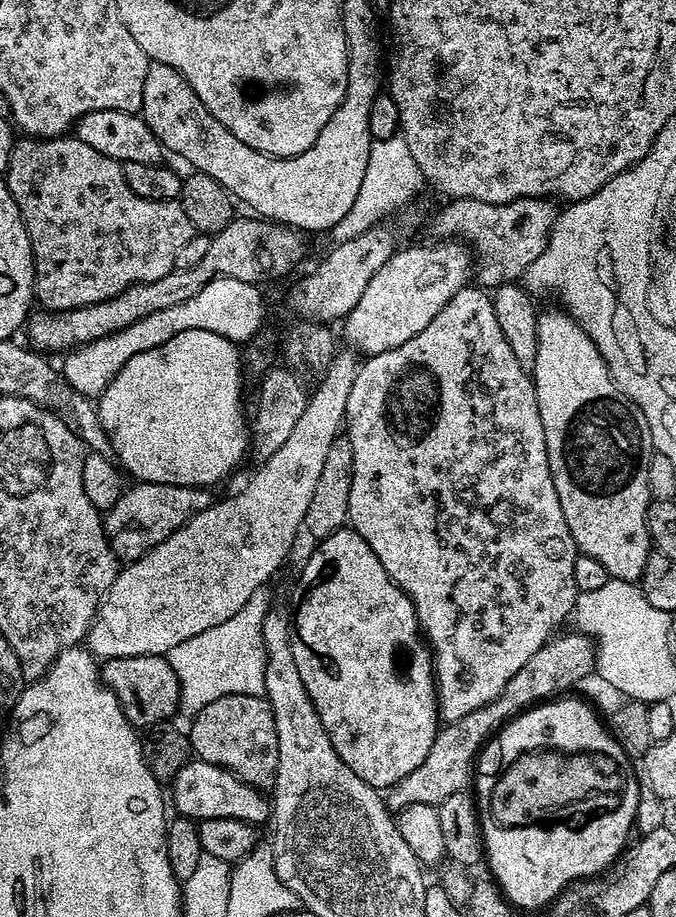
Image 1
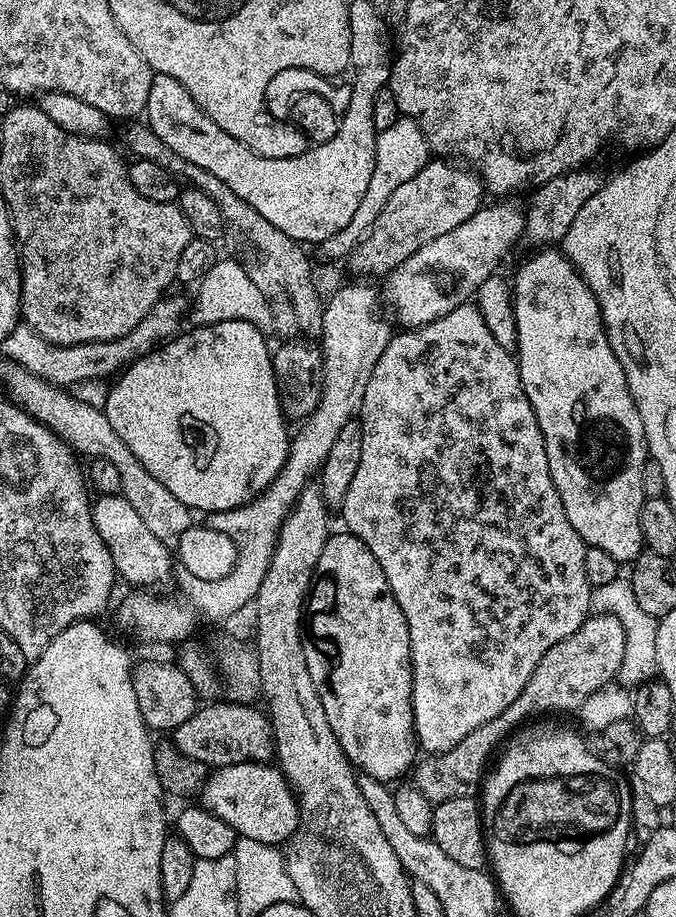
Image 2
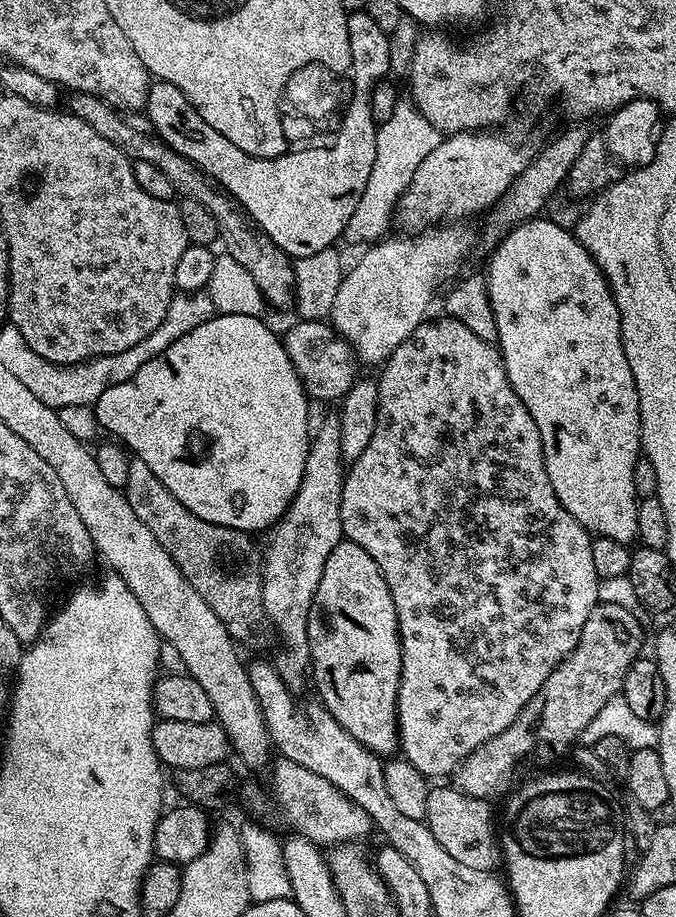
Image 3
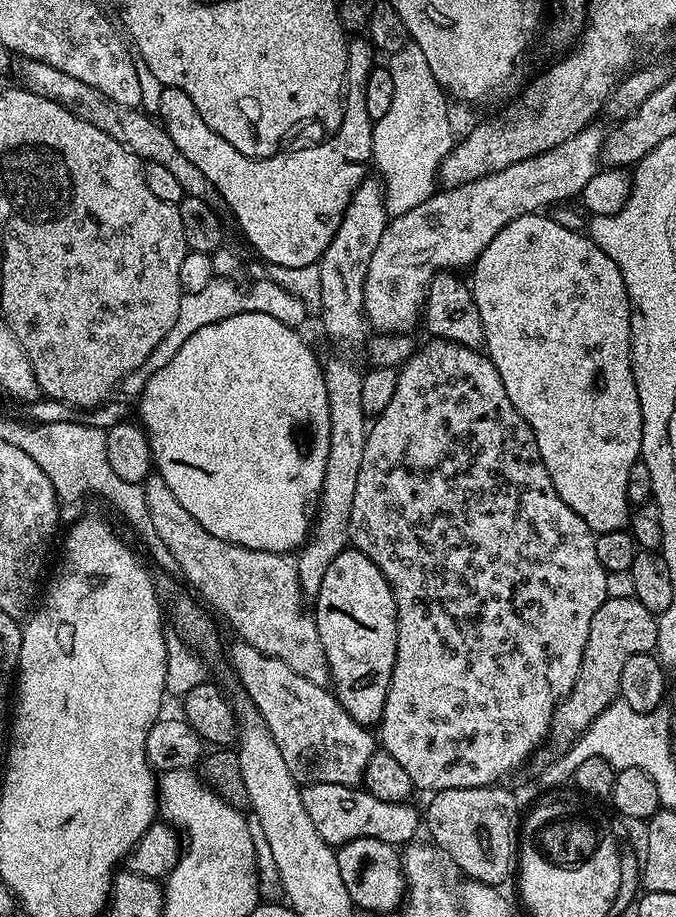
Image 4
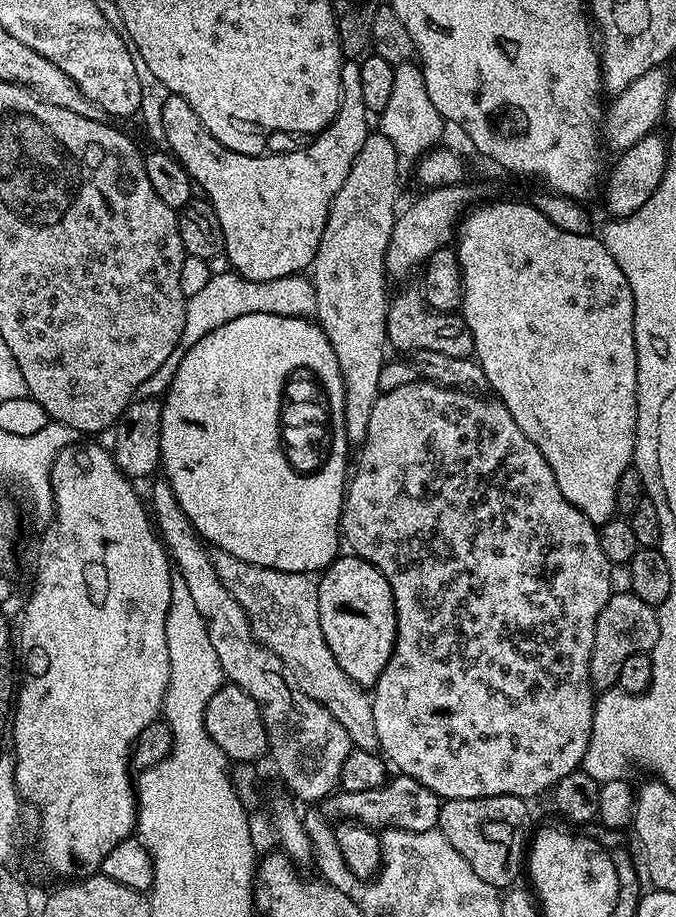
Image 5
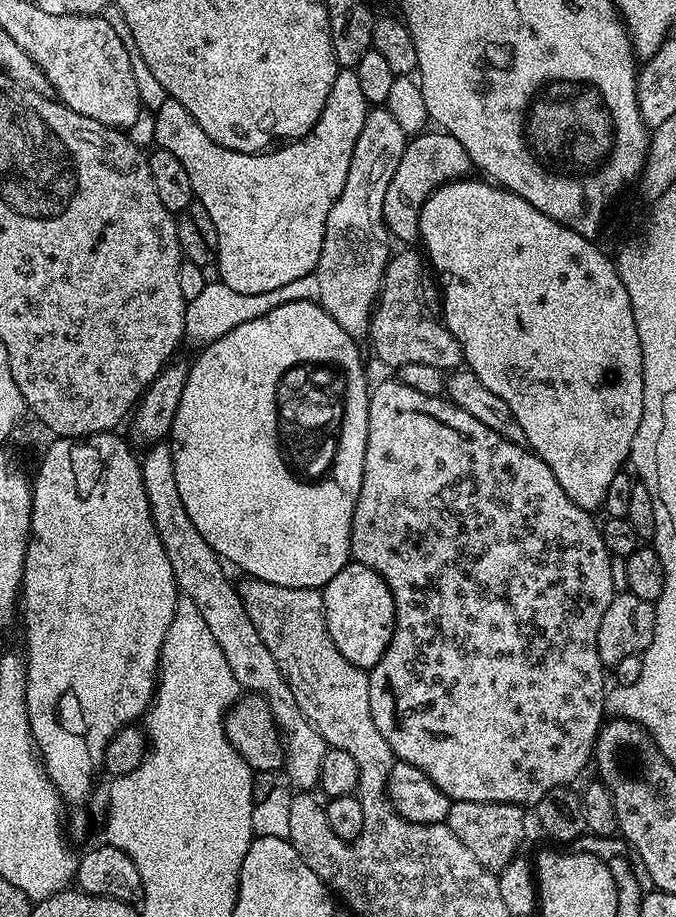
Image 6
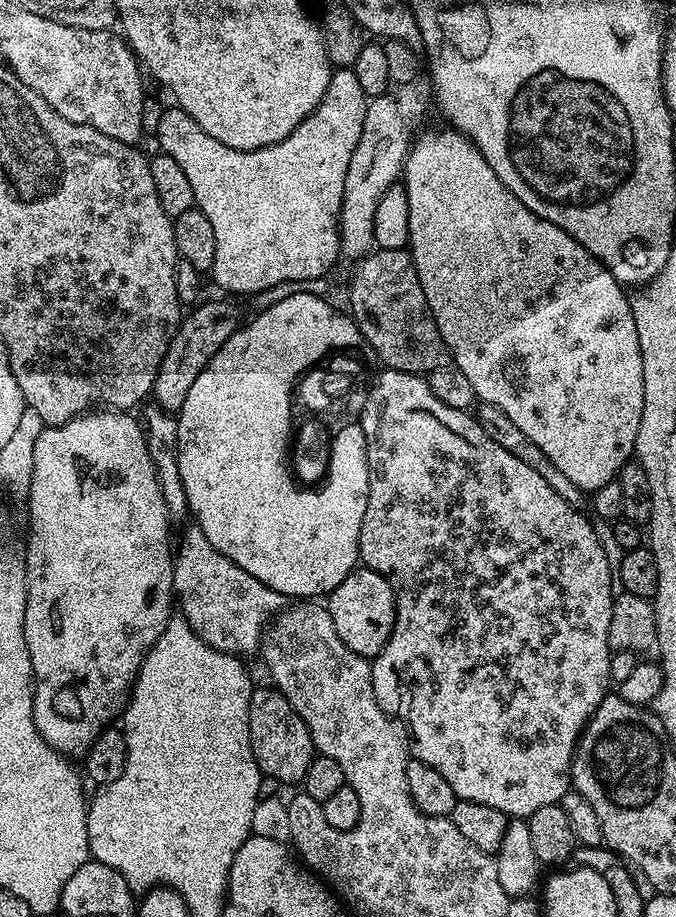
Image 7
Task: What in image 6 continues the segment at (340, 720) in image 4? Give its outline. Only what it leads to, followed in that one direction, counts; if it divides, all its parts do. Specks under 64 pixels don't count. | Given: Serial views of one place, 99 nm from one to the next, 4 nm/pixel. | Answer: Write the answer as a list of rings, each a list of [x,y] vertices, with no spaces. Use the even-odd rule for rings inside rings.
[[[171,443],[153,444],[145,452],[148,453],[140,460],[142,486],[146,490],[146,502],[150,502],[154,530],[158,530],[158,538],[162,538],[162,550],[166,550],[166,558],[170,558],[177,589],[188,596],[190,602],[198,606],[202,618],[206,618],[206,626],[210,626],[210,634],[214,634],[218,646],[222,646],[222,654],[226,654],[226,662],[230,662],[230,670],[234,670],[234,678],[241,689],[252,694],[262,694],[268,699],[280,738],[284,741],[282,772],[288,775],[287,783],[296,790],[315,789],[320,782],[322,758],[326,758],[328,744],[313,724],[300,713],[278,662],[274,662],[274,654],[266,650],[262,638],[256,633],[254,622],[250,622],[246,614],[237,585],[228,581],[220,557],[206,542],[206,538],[198,534],[194,522],[190,522],[190,514],[186,514],[186,506],[182,506],[178,482],[174,478]]]

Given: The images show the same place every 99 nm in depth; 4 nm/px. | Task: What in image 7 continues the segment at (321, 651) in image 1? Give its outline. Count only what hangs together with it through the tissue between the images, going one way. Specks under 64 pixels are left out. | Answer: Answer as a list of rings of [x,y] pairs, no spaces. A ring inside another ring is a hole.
[[[363,566],[353,568],[333,592],[327,593],[326,607],[330,618],[334,618],[338,638],[342,638],[354,654],[374,658],[384,649],[396,621],[396,599],[390,582],[386,582],[382,574]]]

